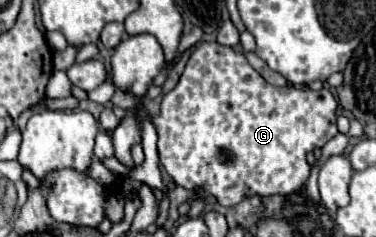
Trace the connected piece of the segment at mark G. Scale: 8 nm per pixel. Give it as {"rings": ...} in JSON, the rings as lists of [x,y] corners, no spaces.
{"rings":[[[200,43],[192,51],[192,55],[190,55],[190,59],[186,63],[186,69],[184,69],[178,85],[170,93],[164,95],[160,113],[156,117],[152,117],[152,125],[156,127],[156,133],[158,133],[160,163],[164,165],[168,175],[174,179],[174,183],[184,187],[184,189],[190,189],[190,191],[202,189],[206,195],[216,197],[216,201],[220,205],[224,205],[224,207],[232,207],[232,205],[244,201],[246,197],[268,197],[268,195],[290,195],[290,193],[294,193],[296,189],[300,189],[306,183],[306,179],[310,175],[310,165],[306,161],[306,155],[312,153],[314,149],[322,149],[338,133],[338,127],[336,127],[336,99],[330,93],[330,89],[302,91],[302,89],[290,87],[290,85],[274,87],[274,85],[266,83],[264,77],[256,69],[252,69],[248,65],[248,61],[246,61],[242,51],[238,51],[234,47],[220,45],[220,43]]]}

